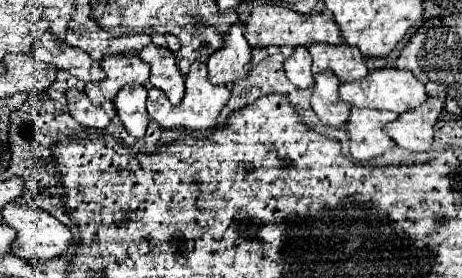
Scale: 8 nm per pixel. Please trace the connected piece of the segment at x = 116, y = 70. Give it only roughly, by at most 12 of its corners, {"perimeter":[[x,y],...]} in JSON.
{"perimeter":[[136,56],[100,62],[106,80],[88,84],[94,104],[114,100],[126,84],[148,86],[148,64]]}

